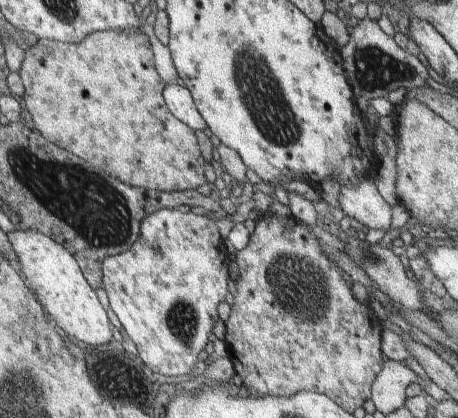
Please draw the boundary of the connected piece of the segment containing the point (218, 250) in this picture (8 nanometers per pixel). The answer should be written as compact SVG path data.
M178 208L159 209L143 221L141 241L137 241L129 251L106 261L104 287L111 309L121 318L145 363L161 375L189 375L197 361L206 357L205 349L215 339L213 331L221 319L219 305L227 303L227 295L232 293L229 287L231 256L217 220L213 215L195 210L183 213Z

